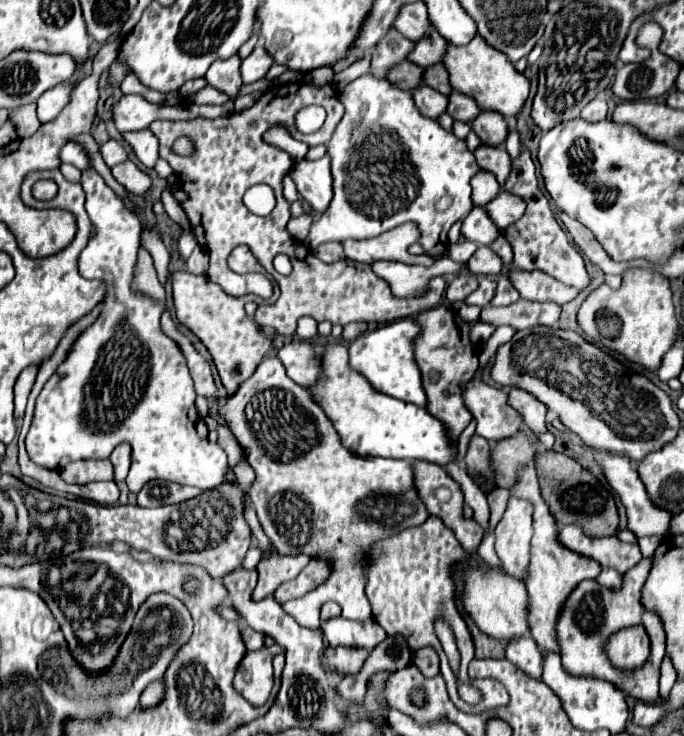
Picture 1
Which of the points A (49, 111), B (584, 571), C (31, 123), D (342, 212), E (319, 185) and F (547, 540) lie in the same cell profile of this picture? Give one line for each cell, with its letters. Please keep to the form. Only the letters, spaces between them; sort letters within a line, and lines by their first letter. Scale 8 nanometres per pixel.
A
B F
C
D
E

